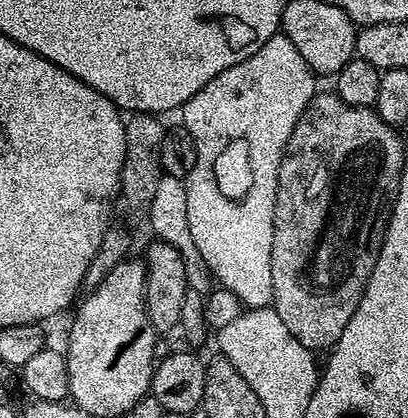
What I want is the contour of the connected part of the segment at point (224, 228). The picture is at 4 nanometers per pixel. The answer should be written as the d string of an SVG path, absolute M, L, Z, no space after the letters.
M277 33L270 37L270 41L266 41L266 45L262 45L262 49L258 49L258 53L248 55L246 61L242 61L238 65L230 65L230 69L222 69L222 73L218 73L218 77L214 77L214 81L206 81L206 85L202 85L202 89L198 89L198 93L194 93L194 97L190 97L190 101L186 101L182 108L182 114L184 114L182 127L192 135L197 149L194 169L187 175L184 185L186 189L186 217L190 217L190 234L202 252L202 261L206 261L213 280L219 286L225 287L227 291L239 297L241 304L248 309L266 307L272 302L270 249L274 241L274 205L278 189L278 169L284 156L284 147L290 141L290 133L294 133L302 113L318 93L316 82L318 82L318 76L315 71L310 69L310 65L306 65L306 61L302 61L302 53L298 53L298 49L294 49L292 42L283 33Z

